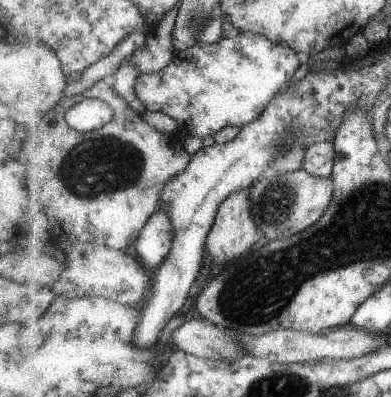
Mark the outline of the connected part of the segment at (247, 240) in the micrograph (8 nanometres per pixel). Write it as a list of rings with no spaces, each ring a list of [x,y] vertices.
[[[252,184],[250,188],[241,190],[235,195],[229,196],[220,207],[218,214],[216,215],[213,228],[210,231],[209,239],[207,240],[206,253],[211,261],[211,264],[218,264],[218,266],[226,266],[230,264],[232,260],[238,260],[240,256],[244,256],[258,240],[260,240],[260,230],[258,230],[257,224],[254,222],[254,217],[251,208],[251,198],[249,194],[251,193],[251,188],[255,185]]]

